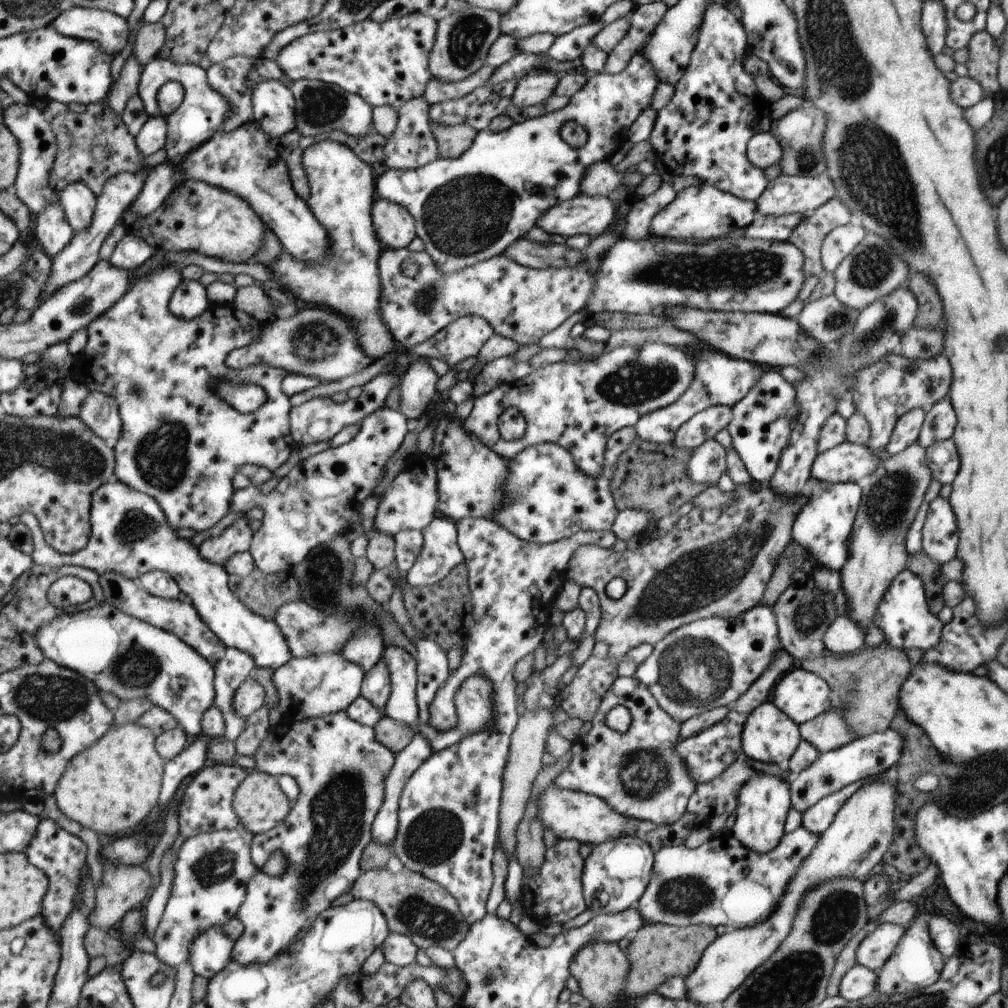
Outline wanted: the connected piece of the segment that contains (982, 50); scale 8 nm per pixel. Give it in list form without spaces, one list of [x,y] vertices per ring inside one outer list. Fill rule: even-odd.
[[[983,29],[973,34],[967,42],[969,58],[965,62],[967,75],[973,78],[985,92],[985,97],[993,96],[999,91],[997,70],[998,70],[998,47],[994,40]]]

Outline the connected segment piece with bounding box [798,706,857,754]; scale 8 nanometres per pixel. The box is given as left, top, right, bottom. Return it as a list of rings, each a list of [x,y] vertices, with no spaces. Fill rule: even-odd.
[[[830,708],[815,716],[815,719],[798,725],[799,736],[811,744],[818,754],[837,750],[857,739],[855,732],[843,720],[843,712],[839,708]]]

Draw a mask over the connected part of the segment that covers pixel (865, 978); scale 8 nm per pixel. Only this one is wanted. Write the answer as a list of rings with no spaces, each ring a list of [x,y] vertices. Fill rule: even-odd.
[[[855,964],[841,978],[838,995],[845,1000],[855,1002],[875,991],[875,984],[877,983],[878,976],[876,973],[871,972],[871,969]]]

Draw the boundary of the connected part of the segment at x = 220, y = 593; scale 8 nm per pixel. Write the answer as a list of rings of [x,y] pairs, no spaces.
[[[115,480],[105,483],[95,492],[91,509],[91,540],[87,548],[75,554],[63,554],[53,548],[46,539],[38,516],[33,513],[22,514],[21,522],[27,524],[33,532],[35,552],[32,556],[39,565],[53,568],[75,565],[95,570],[100,575],[117,572],[131,580],[139,580],[151,571],[168,572],[182,591],[191,596],[202,619],[214,629],[226,646],[251,654],[257,662],[257,668],[279,670],[294,657],[285,634],[281,632],[281,626],[275,620],[251,612],[231,592],[229,573],[224,565],[205,560],[200,548],[192,540],[177,537],[158,500],[124,482]]]

